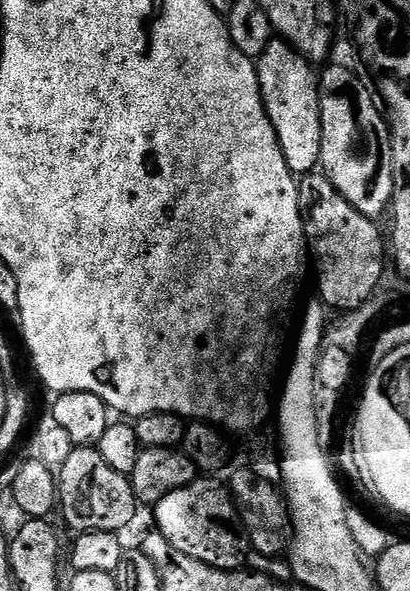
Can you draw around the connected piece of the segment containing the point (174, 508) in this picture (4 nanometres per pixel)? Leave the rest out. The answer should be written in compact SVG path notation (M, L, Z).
M195 480L192 484L188 484L184 488L180 488L176 492L168 492L168 496L164 496L159 502L153 503L152 510L154 510L154 522L157 533L161 534L162 539L167 542L172 548L176 548L176 552L184 552L184 556L192 556L192 560L200 560L209 566L215 566L217 570L236 570L239 569L247 561L248 557L248 539L246 536L246 528L242 524L242 517L238 515L238 505L234 503L234 495L225 485L222 486L218 482L202 482L202 480Z

